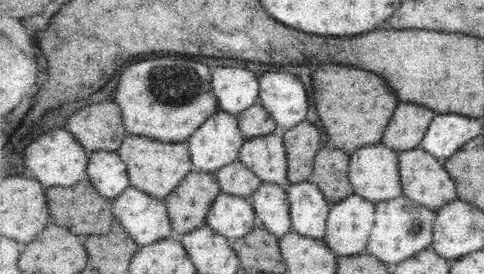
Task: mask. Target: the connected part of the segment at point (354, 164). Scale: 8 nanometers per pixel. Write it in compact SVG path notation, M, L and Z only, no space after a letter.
M381 142L350 154L349 178L355 194L372 202L403 196L399 156L398 151Z

